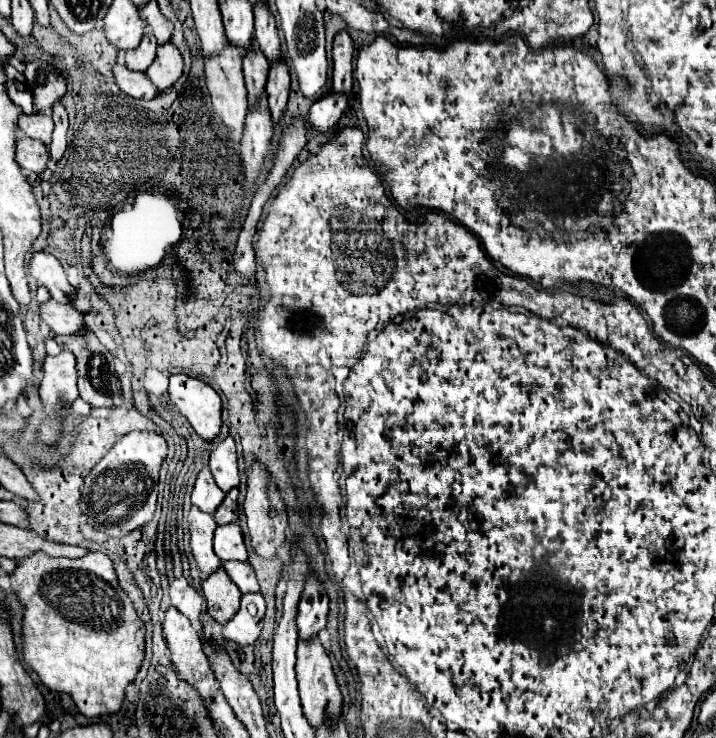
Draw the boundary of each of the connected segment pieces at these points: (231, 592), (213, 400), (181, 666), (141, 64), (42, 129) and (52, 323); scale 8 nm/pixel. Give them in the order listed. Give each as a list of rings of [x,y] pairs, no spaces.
[[[223,568],[203,580],[203,594],[207,598],[207,614],[219,624],[231,620],[239,610],[241,592]]]
[[[173,374],[169,384],[171,404],[189,420],[203,440],[213,440],[221,430],[221,398],[205,382],[187,374]]]
[[[167,608],[163,620],[163,636],[167,640],[171,662],[179,678],[189,682],[203,696],[203,700],[209,702],[213,698],[215,674],[211,672],[207,656],[203,654],[197,632],[177,608]]]
[[[147,32],[139,44],[139,48],[135,50],[129,50],[125,54],[125,64],[127,68],[135,70],[135,72],[145,72],[151,62],[155,60],[155,52],[157,52],[157,40],[151,32]]]
[[[21,114],[19,116],[19,130],[35,140],[41,140],[43,144],[51,142],[53,132],[53,120],[45,114]]]
[[[53,298],[39,304],[39,318],[47,322],[55,334],[75,334],[85,326],[81,314],[71,304],[59,304]]]

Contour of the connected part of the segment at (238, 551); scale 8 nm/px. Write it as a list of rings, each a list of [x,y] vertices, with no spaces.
[[[237,522],[227,526],[217,526],[215,530],[215,554],[219,560],[247,560],[247,550],[243,544],[243,534]]]

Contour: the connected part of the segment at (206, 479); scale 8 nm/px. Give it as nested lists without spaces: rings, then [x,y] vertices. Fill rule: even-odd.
[[[205,466],[199,476],[197,476],[197,482],[195,482],[195,488],[193,488],[193,494],[191,494],[191,502],[203,510],[203,512],[215,512],[215,508],[223,502],[225,494],[219,492],[219,486],[215,484],[209,468]]]

